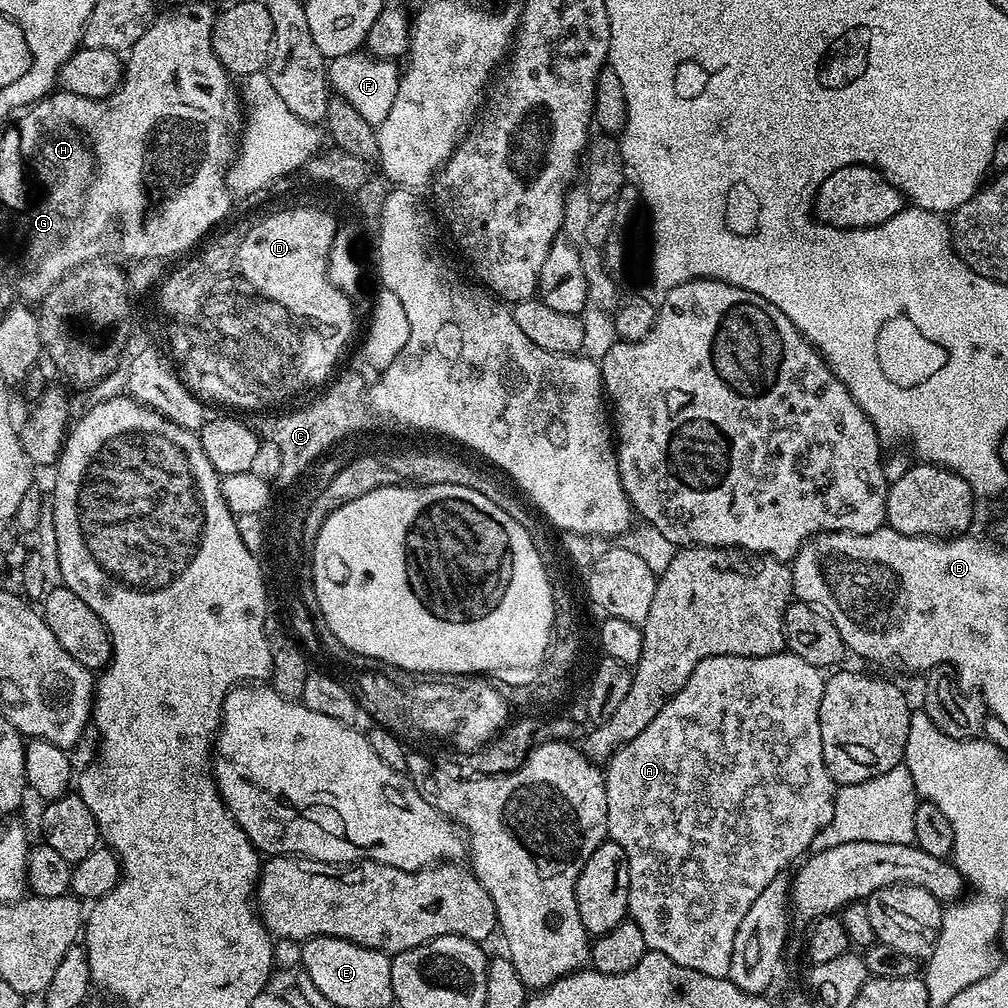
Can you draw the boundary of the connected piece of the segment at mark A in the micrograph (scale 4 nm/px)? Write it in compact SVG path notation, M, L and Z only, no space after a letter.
M787 650L775 652L769 656L711 656L702 662L698 662L698 666L694 666L694 674L690 674L690 678L686 678L686 686L682 686L682 690L678 690L678 694L671 696L666 702L666 706L662 706L662 710L658 710L654 722L650 722L650 726L646 726L646 730L642 730L642 734L638 734L638 738L634 738L629 744L618 749L612 755L611 760L608 761L604 772L608 835L618 846L622 846L622 850L628 859L628 873L630 874L628 916L638 926L638 930L642 930L642 938L646 938L646 946L649 950L661 952L671 961L677 962L680 966L686 966L695 972L707 974L711 977L726 978L730 968L730 956L734 954L734 934L738 934L738 926L742 926L742 918L746 918L746 910L750 910L750 906L754 906L754 898L758 898L758 894L762 894L762 890L766 890L766 886L770 886L770 882L774 882L774 878L779 872L783 872L789 867L787 864L791 860L797 859L796 861L799 861L811 849L816 835L828 825L830 818L834 818L834 802L836 801L838 785L826 770L826 762L822 758L822 726L818 722L818 706L822 702L825 679L825 673L821 669L810 666L810 662L806 662L806 658L798 658Z

